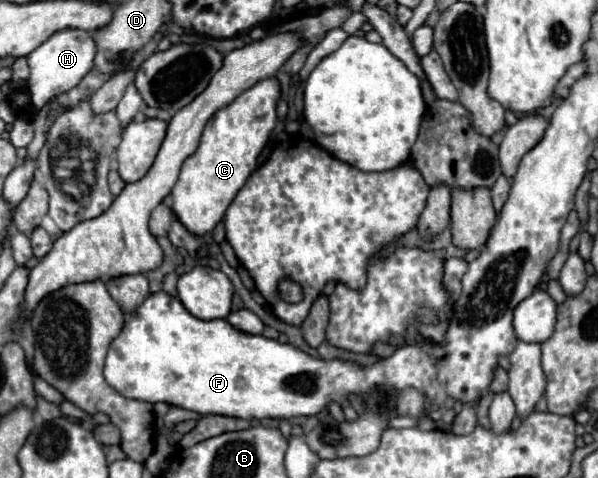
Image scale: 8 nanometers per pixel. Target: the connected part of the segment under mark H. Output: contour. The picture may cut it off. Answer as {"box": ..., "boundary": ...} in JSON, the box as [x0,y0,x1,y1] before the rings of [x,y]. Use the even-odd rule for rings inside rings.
{"box":[28,29,96,111],"boundary":[[[64,29],[54,33],[46,43],[42,43],[38,49],[34,49],[28,55],[30,65],[30,77],[28,77],[28,91],[30,91],[30,103],[34,111],[40,111],[50,99],[54,99],[60,93],[70,91],[80,83],[80,79],[92,69],[96,55],[96,43],[88,31],[80,29]]]}

